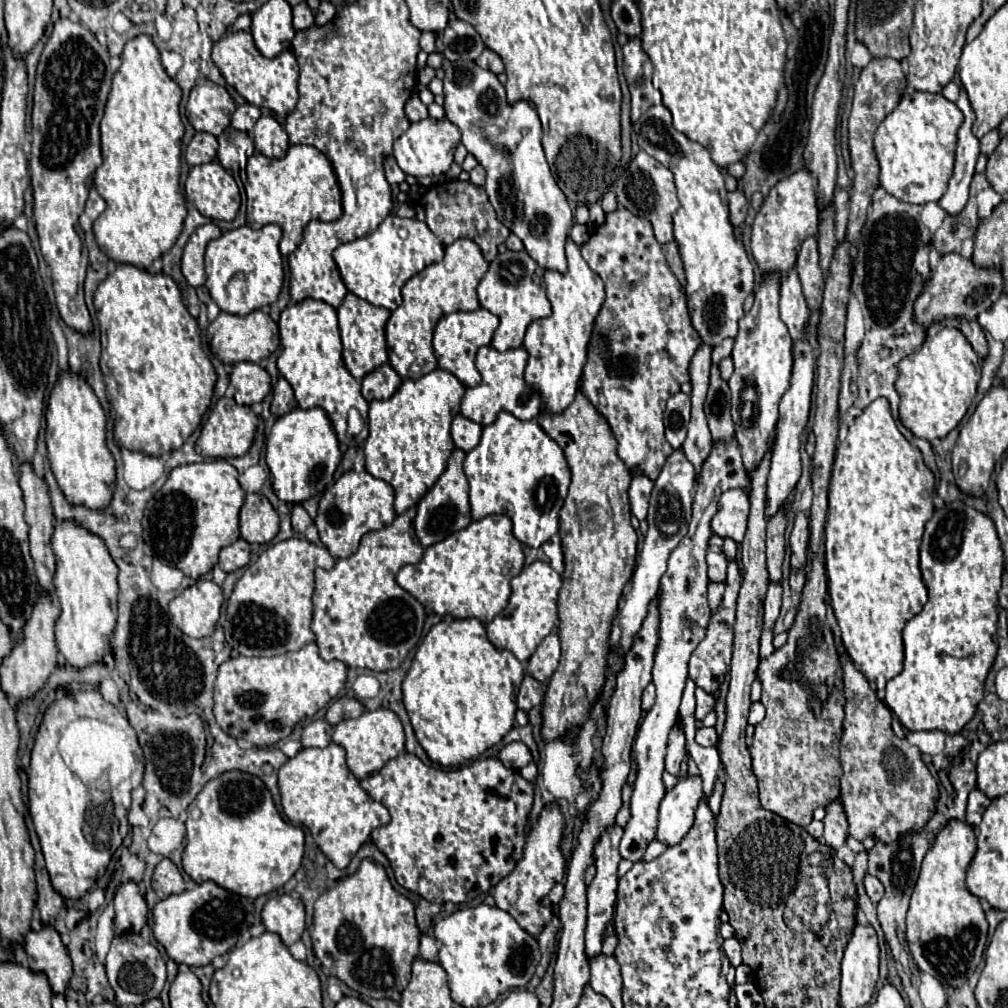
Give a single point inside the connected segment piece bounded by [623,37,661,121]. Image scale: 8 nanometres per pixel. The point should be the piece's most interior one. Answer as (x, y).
(636, 67)

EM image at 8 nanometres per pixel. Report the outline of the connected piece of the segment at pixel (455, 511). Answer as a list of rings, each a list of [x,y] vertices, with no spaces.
[[[455,449],[447,461],[447,469],[437,479],[437,483],[427,491],[427,495],[417,503],[417,517],[415,517],[415,535],[423,547],[429,547],[455,531],[465,529],[471,523],[471,507],[469,507],[469,483],[463,473],[463,459],[465,453]]]

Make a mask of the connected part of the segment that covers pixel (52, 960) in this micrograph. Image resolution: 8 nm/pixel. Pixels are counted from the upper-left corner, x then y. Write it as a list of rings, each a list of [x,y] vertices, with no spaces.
[[[53,927],[29,931],[25,935],[25,953],[29,957],[29,967],[35,973],[45,973],[53,993],[63,995],[73,975],[73,969],[59,933]]]

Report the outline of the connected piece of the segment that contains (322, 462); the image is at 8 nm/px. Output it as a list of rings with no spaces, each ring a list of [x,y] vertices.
[[[321,407],[293,409],[281,415],[267,439],[265,461],[271,471],[273,491],[281,501],[301,503],[317,493],[323,493],[333,483],[333,473],[341,461],[337,433],[327,413]]]

